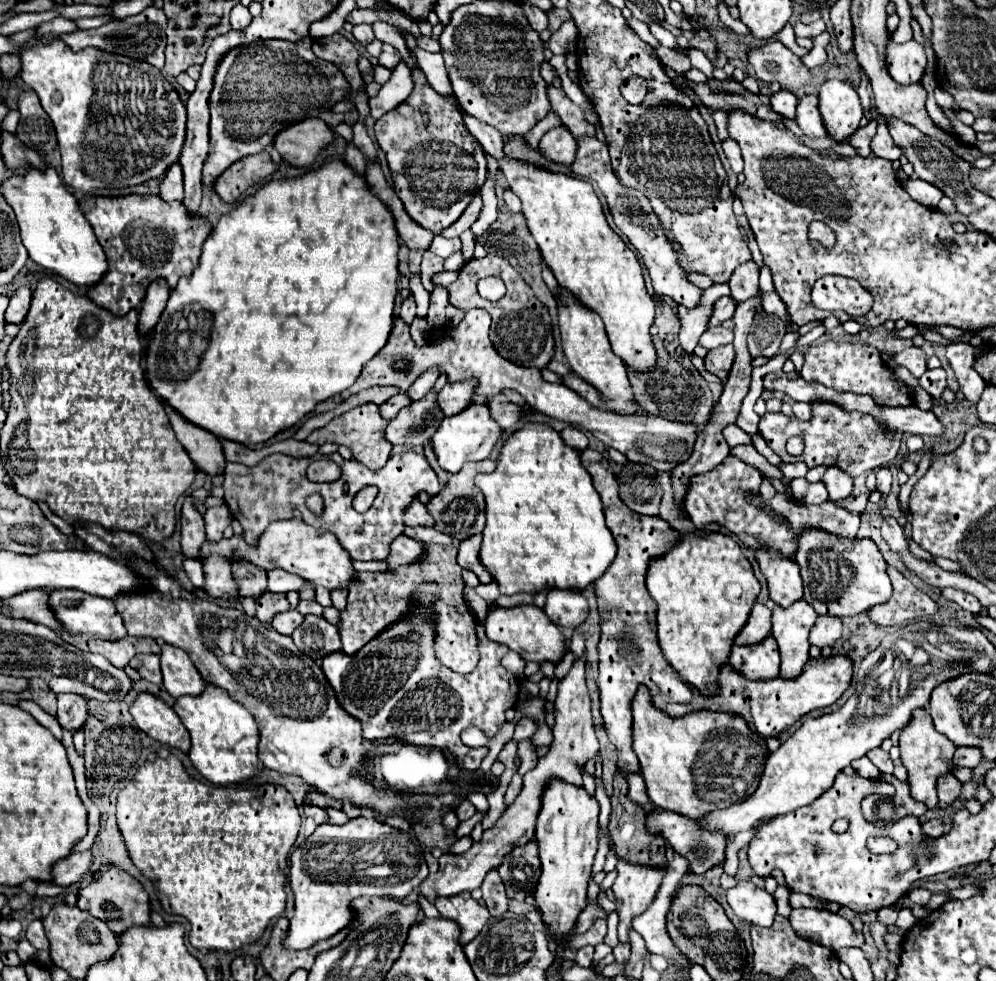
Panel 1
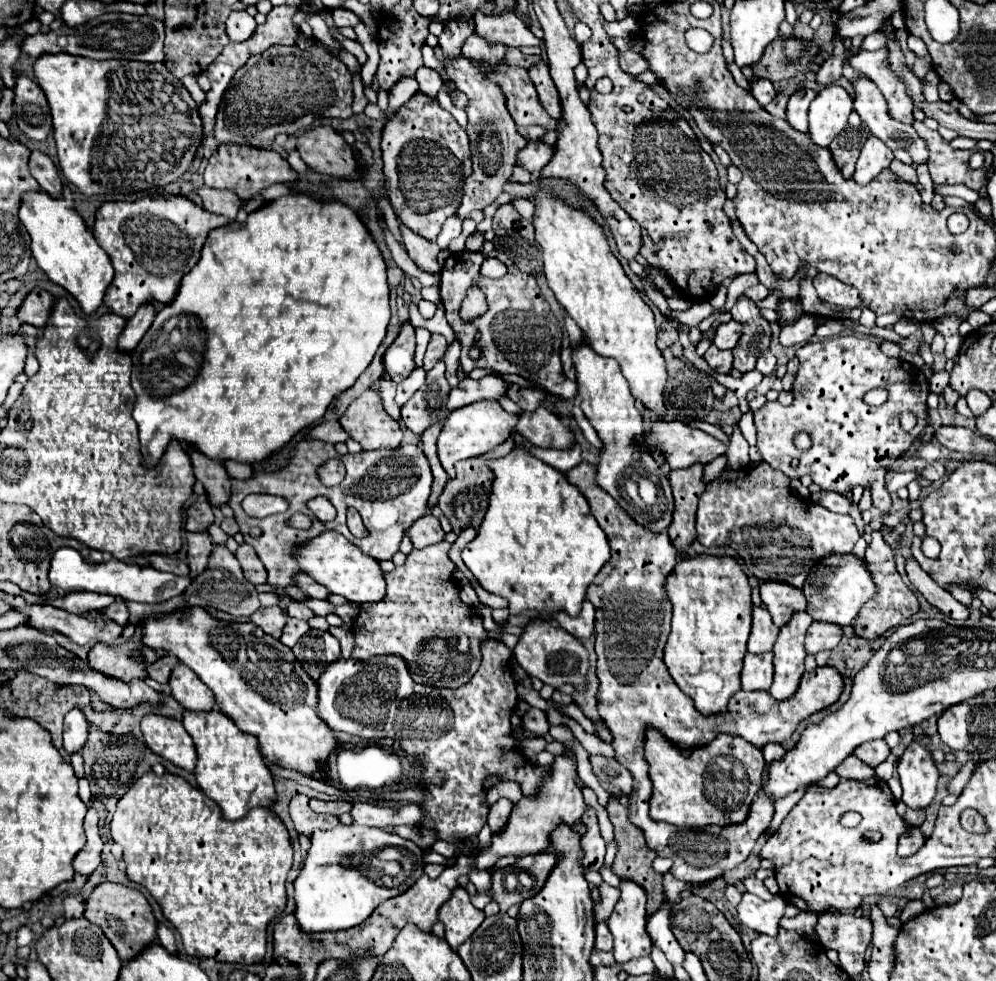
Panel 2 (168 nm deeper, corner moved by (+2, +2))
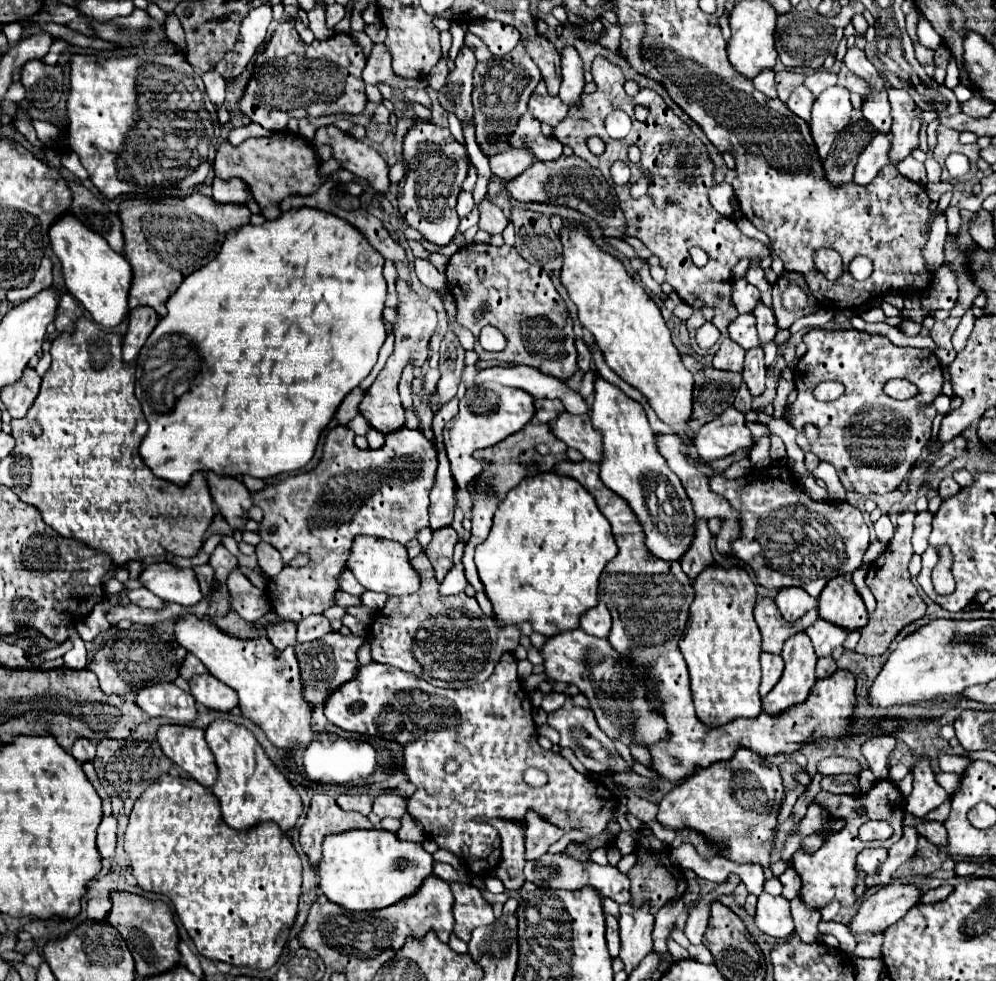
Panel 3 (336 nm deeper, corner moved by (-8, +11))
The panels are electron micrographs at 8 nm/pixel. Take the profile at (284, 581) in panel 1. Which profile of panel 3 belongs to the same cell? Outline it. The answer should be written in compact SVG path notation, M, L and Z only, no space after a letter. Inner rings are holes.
M347 569L339 575L339 589L347 591L351 595L361 595L363 593L363 587L355 581L355 577L351 577L351 573Z

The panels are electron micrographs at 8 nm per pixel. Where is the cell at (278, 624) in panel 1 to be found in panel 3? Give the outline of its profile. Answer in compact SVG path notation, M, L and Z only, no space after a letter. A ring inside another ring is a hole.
M311 615L297 623L297 643L315 641L329 631L331 631L331 625L323 615Z

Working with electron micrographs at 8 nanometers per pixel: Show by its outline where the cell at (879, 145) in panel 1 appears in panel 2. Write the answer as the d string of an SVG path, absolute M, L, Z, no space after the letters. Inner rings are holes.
M871 136L861 148L861 156L857 160L857 168L853 174L853 180L861 186L869 184L881 170L889 168L893 160L893 150L889 150L879 138Z

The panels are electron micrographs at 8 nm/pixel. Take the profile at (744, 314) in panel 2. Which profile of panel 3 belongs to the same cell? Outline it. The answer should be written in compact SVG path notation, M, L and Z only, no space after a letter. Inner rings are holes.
M749 349L745 355L745 371L743 379L751 389L751 395L761 395L765 389L765 365L763 365L763 349Z

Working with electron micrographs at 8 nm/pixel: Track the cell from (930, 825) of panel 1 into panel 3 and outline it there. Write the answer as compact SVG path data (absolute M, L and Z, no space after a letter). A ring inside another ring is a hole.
M905 827L903 831L903 837L899 843L895 843L891 849L889 849L889 857L887 861L879 867L879 875L875 879L867 877L865 883L867 887L881 887L881 885L889 885L891 883L891 875L895 869L899 869L909 857L915 855L917 851L917 839L919 839L919 833L915 831L915 827Z

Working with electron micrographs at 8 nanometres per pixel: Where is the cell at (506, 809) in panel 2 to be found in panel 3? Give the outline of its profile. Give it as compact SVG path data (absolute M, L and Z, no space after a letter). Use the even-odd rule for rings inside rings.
M477 819L487 822L501 835L501 867L497 867L495 875L503 881L507 889L517 891L523 881L523 865L525 865L525 825L515 819Z

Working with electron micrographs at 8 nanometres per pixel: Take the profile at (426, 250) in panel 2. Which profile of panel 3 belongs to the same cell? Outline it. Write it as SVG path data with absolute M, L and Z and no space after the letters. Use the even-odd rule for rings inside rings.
M415 259L415 273L419 277L419 281L431 289L441 289L447 287L447 279L435 269L435 265L427 259Z

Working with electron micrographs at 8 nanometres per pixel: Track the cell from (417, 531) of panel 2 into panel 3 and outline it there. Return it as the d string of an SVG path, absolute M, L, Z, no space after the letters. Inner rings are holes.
M451 525L435 529L433 531L433 539L427 545L425 553L435 569L435 577L437 581L443 581L445 573L453 567L453 547L457 543L457 533Z

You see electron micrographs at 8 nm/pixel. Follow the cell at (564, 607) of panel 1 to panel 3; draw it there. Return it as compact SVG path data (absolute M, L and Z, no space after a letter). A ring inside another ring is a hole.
M599 603L595 609L587 609L581 615L581 629L595 637L607 637L611 629L611 615L605 603Z

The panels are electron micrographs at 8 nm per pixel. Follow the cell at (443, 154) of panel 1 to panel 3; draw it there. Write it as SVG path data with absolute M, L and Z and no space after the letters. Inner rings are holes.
M415 121L415 125L405 133L403 163L407 163L407 173L397 193L399 213L429 243L433 245L451 243L459 227L455 201L457 195L461 193L461 185L467 179L467 171L471 167L467 147L459 143L447 127L439 127L431 121Z

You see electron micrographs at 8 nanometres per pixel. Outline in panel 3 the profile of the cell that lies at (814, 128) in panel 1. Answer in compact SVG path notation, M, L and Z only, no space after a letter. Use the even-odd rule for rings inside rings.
M799 85L793 93L791 93L791 97L789 97L789 101L787 101L787 107L797 115L797 117L801 117L801 119L805 119L807 123L811 121L811 107L813 107L813 103L815 103L815 95L805 87L805 85Z

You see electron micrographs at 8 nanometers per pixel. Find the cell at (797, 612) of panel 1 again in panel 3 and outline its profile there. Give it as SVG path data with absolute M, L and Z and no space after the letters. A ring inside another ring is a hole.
M805 631L791 635L791 641L785 641L781 657L785 659L785 671L779 683L763 697L765 711L779 715L791 705L803 703L815 683L815 651L811 639Z

